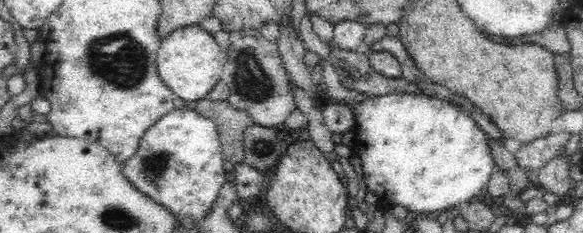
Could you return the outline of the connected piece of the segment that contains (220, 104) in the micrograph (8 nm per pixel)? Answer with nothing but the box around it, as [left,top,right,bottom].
[196,101,253,174]

